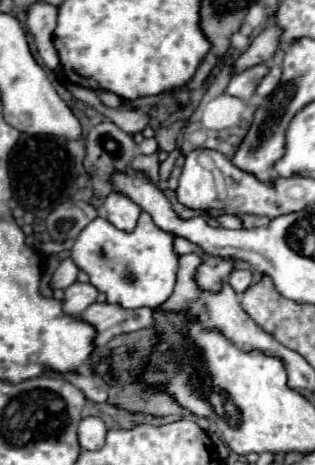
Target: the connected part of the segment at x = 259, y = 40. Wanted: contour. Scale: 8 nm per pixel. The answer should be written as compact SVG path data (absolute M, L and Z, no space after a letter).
M275 24L267 26L259 36L253 38L249 48L233 62L233 72L241 72L245 68L251 68L251 66L271 60L273 54L277 52L279 36L281 36L281 28L277 28Z

